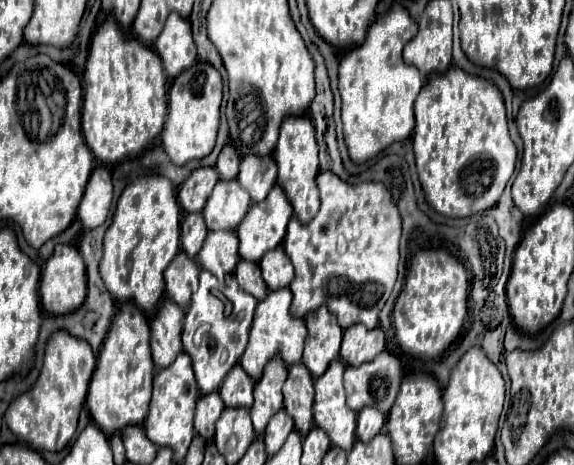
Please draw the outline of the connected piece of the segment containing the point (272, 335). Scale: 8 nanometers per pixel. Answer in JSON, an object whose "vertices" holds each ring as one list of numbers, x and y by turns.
{"vertices":[[277,289,277,291,269,291,267,297,257,305,257,313,255,313,255,321,251,327,251,335,249,335,249,345,241,357,241,367,243,371,253,377,253,381,259,381,263,375,265,365,273,359,279,357,281,361,285,361,289,367,301,361,303,355,303,345,307,339,307,327,303,319,295,319,289,313,289,305,291,305,291,291,289,289]]}

